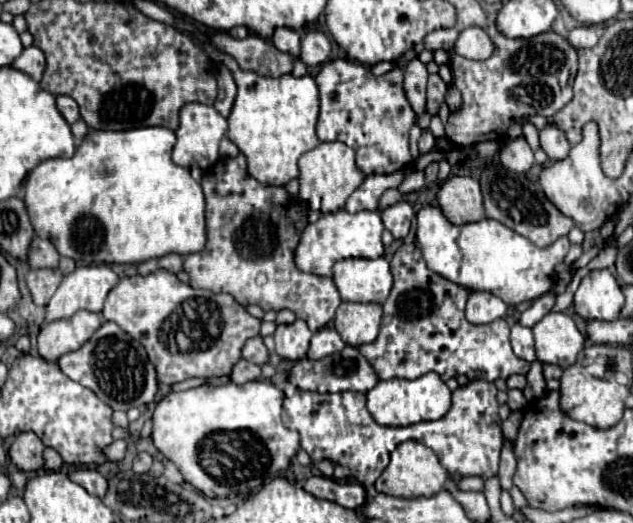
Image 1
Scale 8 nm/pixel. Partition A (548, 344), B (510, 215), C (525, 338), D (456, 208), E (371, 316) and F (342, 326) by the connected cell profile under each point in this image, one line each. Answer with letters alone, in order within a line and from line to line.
A
B
C
D
E F

